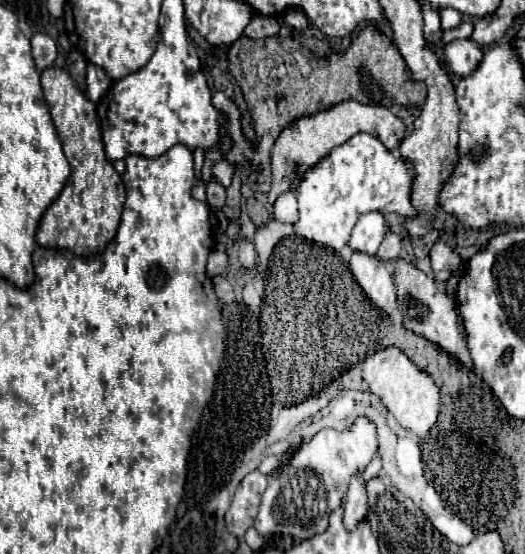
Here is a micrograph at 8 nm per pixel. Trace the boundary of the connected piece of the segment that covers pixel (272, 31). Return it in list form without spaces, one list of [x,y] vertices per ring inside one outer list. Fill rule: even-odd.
[[[254,16],[252,22],[246,26],[244,34],[250,38],[266,38],[266,36],[276,36],[280,30],[280,24],[272,16]]]

